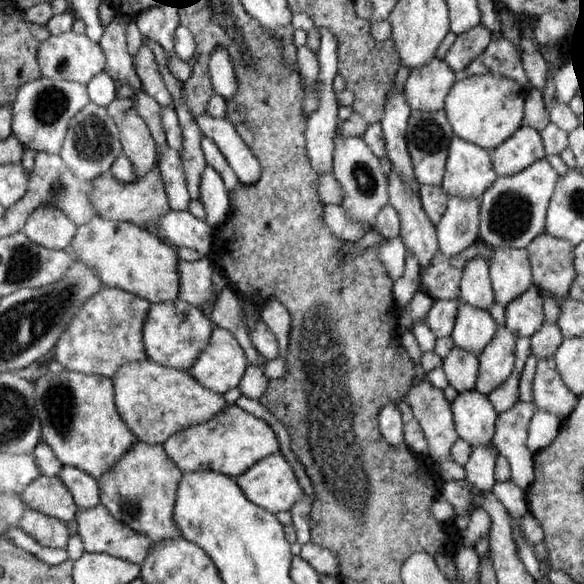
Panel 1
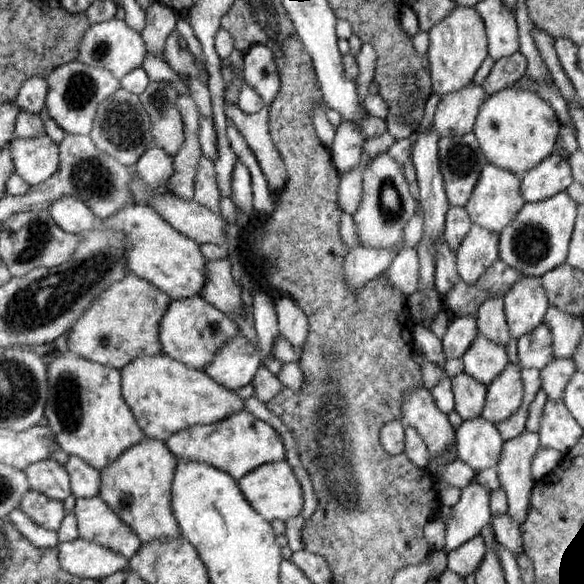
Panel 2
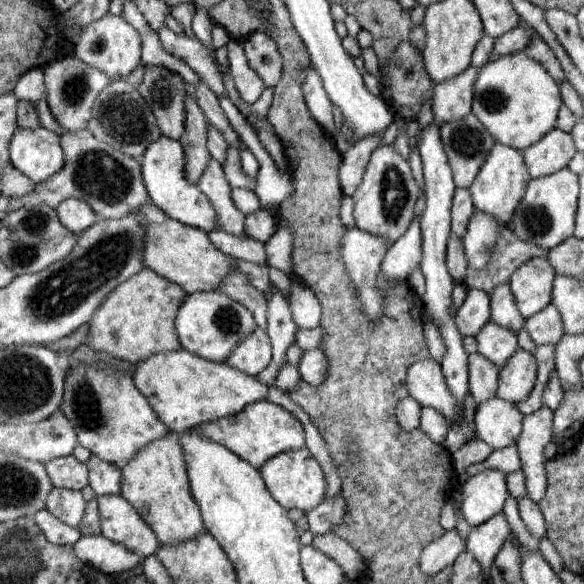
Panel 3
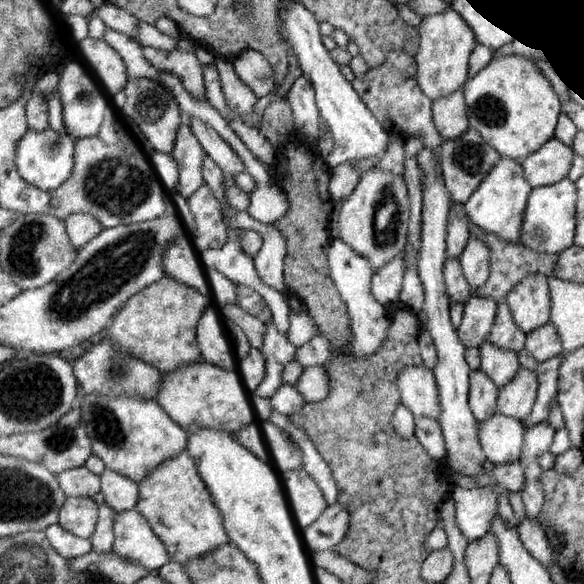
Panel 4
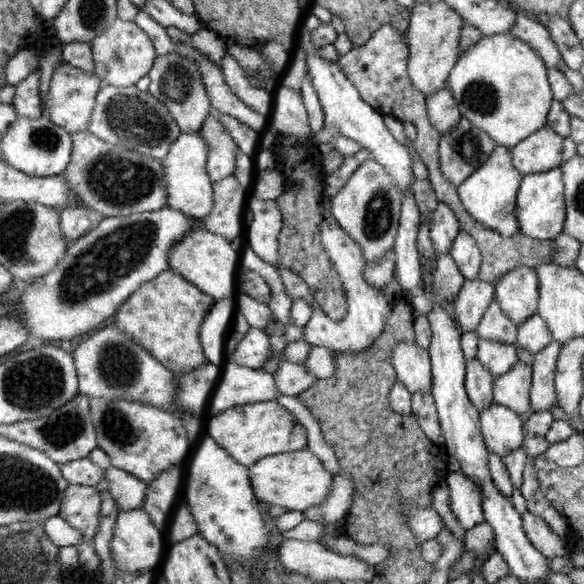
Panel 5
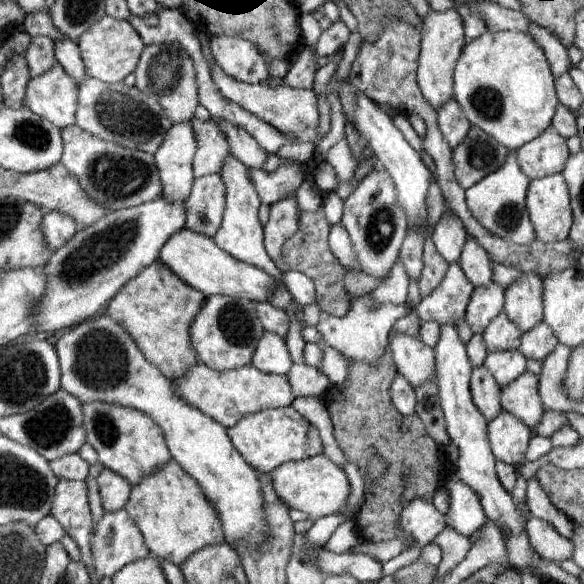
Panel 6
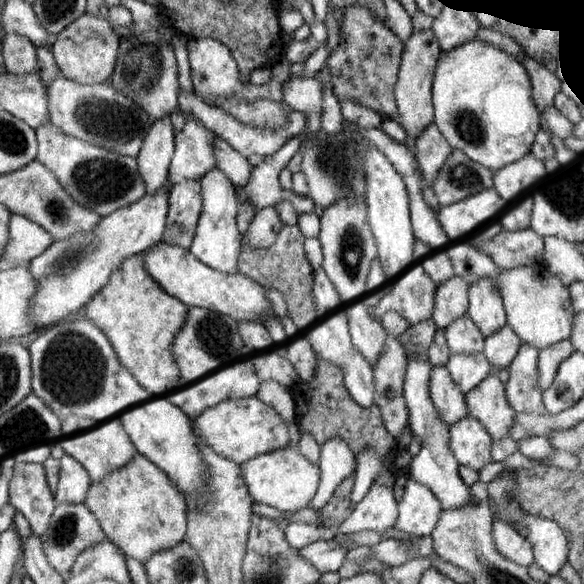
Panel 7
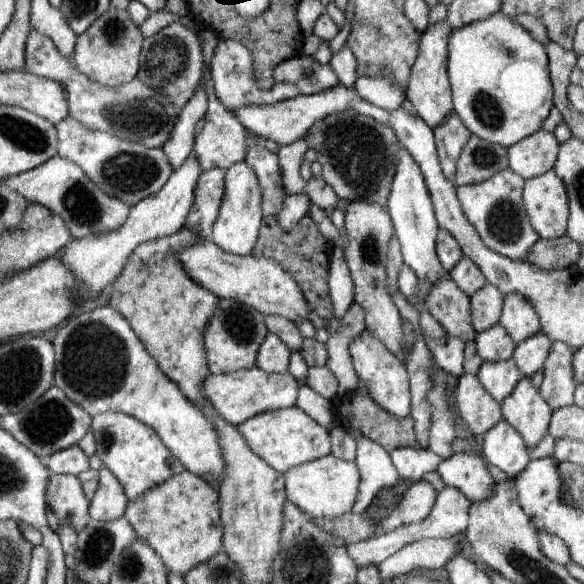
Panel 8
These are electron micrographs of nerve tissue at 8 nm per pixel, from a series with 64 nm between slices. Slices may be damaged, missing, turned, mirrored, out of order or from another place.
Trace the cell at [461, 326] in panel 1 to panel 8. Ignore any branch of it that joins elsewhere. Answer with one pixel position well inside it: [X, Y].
[498, 379]

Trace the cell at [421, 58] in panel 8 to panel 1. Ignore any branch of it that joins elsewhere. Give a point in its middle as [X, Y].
[421, 21]

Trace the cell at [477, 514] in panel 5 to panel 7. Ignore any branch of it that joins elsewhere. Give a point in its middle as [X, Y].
[420, 508]

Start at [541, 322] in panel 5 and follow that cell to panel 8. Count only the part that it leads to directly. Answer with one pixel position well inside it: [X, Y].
[530, 355]

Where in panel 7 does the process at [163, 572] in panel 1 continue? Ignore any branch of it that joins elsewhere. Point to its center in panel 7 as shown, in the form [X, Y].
[178, 580]

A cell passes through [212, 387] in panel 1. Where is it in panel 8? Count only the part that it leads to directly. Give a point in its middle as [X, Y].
[273, 358]

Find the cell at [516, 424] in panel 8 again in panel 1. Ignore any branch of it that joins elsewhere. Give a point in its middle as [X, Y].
[496, 363]

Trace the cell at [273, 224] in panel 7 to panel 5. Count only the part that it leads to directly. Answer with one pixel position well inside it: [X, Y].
[264, 236]

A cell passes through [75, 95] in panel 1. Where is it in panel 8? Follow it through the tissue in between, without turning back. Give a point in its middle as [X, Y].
[21, 89]

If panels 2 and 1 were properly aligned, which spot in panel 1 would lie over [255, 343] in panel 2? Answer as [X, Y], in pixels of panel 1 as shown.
[246, 340]

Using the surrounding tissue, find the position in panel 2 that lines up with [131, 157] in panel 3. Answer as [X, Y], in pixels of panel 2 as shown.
[129, 163]

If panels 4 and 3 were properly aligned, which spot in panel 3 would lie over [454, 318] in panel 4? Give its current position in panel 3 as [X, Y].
[457, 305]

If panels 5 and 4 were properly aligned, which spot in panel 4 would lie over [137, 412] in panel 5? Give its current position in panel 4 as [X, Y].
[134, 416]

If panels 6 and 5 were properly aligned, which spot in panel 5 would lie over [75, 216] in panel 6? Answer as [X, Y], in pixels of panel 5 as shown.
[82, 218]

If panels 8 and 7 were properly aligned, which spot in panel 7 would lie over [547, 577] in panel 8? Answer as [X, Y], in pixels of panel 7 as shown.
[509, 579]

